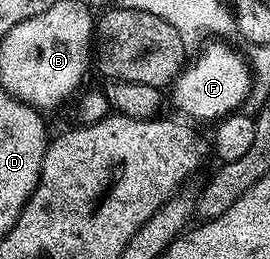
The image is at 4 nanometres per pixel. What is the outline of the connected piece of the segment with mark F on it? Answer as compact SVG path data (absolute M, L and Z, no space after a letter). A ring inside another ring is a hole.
M212 43L208 49L202 53L202 58L195 65L187 64L176 78L176 84L173 86L174 97L178 100L178 105L182 109L190 109L190 113L194 117L214 117L220 119L227 114L232 113L239 108L238 105L242 99L249 96L252 87L252 74L248 68L247 60L242 58L232 49L229 44Z

